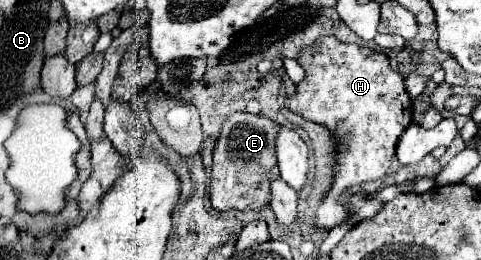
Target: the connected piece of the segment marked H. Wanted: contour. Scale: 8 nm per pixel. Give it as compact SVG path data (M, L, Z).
M333 35L305 45L297 55L297 63L305 69L305 79L295 85L293 95L287 95L285 107L327 127L333 135L337 163L333 183L311 219L317 229L333 229L349 219L343 193L349 187L377 181L389 171L397 141L413 121L413 101L405 91L403 77L389 67L385 53L341 43Z

